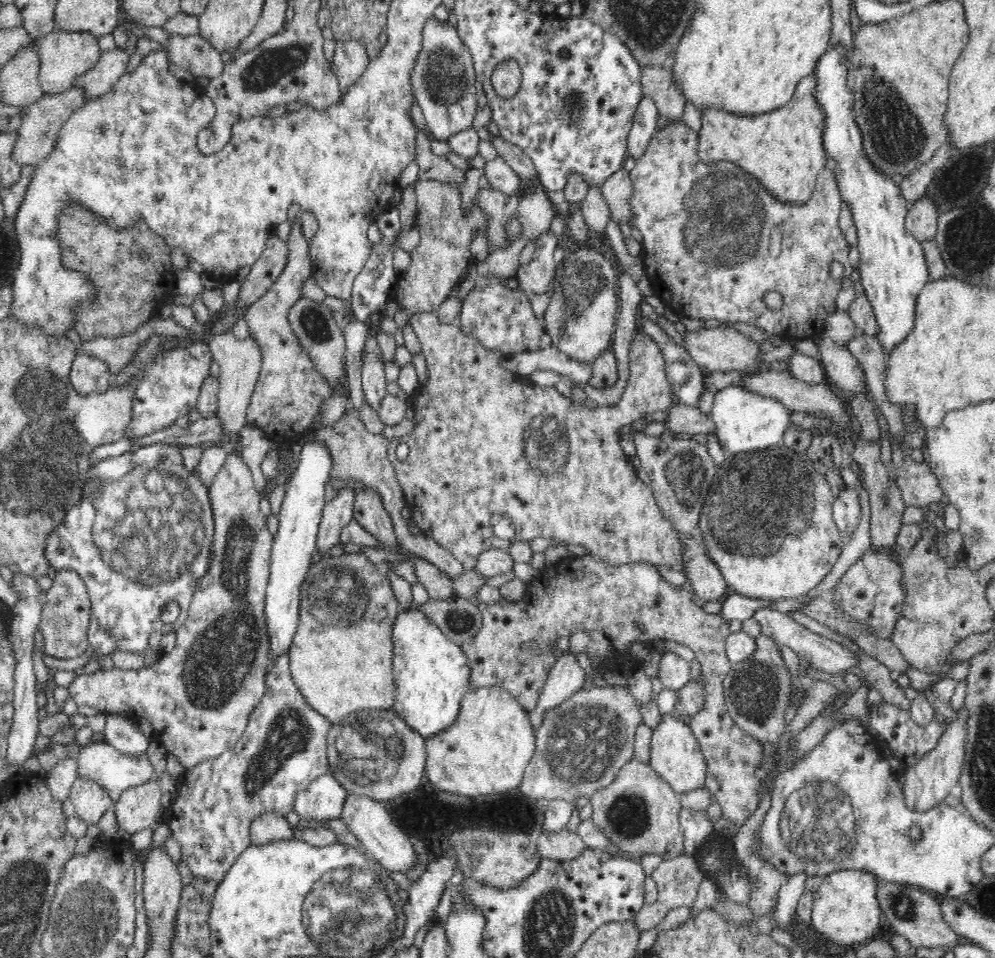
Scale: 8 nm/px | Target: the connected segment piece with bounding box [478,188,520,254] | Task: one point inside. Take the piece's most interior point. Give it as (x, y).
(499, 207)

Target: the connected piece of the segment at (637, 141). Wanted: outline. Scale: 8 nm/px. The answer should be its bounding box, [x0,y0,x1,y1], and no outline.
[626,96,658,160]

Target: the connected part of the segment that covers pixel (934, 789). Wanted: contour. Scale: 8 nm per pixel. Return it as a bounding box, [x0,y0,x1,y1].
[903,706,968,813]

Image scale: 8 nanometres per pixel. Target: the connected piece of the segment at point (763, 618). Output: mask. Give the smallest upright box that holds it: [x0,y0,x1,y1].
[753,608,860,674]

